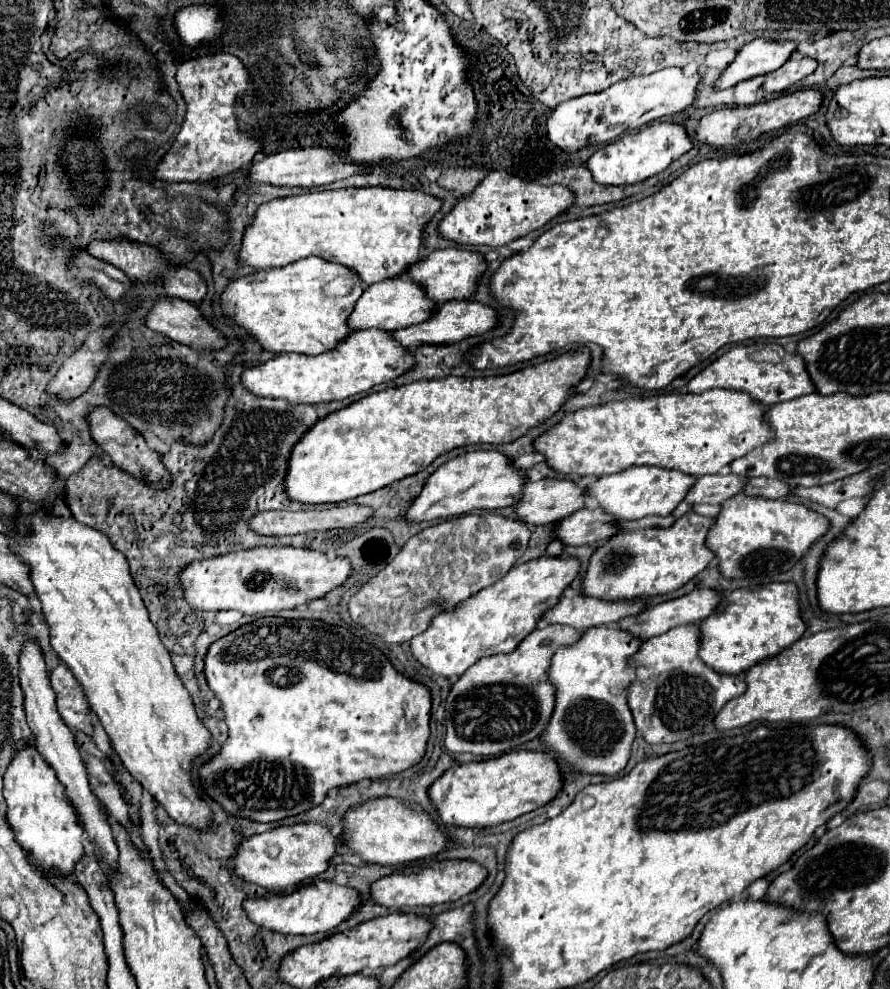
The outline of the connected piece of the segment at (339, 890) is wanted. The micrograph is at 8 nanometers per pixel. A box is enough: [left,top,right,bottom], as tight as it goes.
[244,880,360,934]

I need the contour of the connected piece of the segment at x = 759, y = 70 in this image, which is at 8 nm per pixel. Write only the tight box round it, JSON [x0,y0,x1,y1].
[714,38,796,90]

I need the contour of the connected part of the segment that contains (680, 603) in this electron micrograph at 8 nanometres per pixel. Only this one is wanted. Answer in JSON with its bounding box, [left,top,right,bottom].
[618,588,720,640]

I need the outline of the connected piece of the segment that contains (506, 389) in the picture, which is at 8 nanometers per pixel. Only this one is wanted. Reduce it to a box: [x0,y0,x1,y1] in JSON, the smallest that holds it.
[284,350,590,504]

